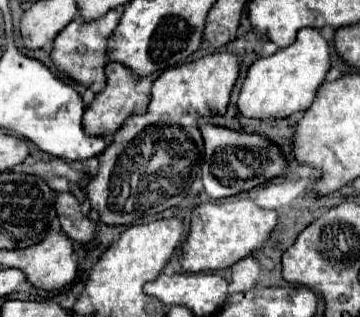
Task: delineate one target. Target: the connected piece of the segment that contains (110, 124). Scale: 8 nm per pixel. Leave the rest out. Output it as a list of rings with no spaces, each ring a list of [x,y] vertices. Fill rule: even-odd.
[[[108,62],[108,66],[106,66],[106,78],[108,78],[106,88],[100,94],[96,94],[96,98],[86,108],[84,118],[82,118],[84,130],[88,134],[92,134],[92,136],[114,134],[132,112],[144,112],[146,106],[148,106],[148,94],[136,92],[136,84],[138,84],[140,78],[130,68],[126,68],[120,62]]]

